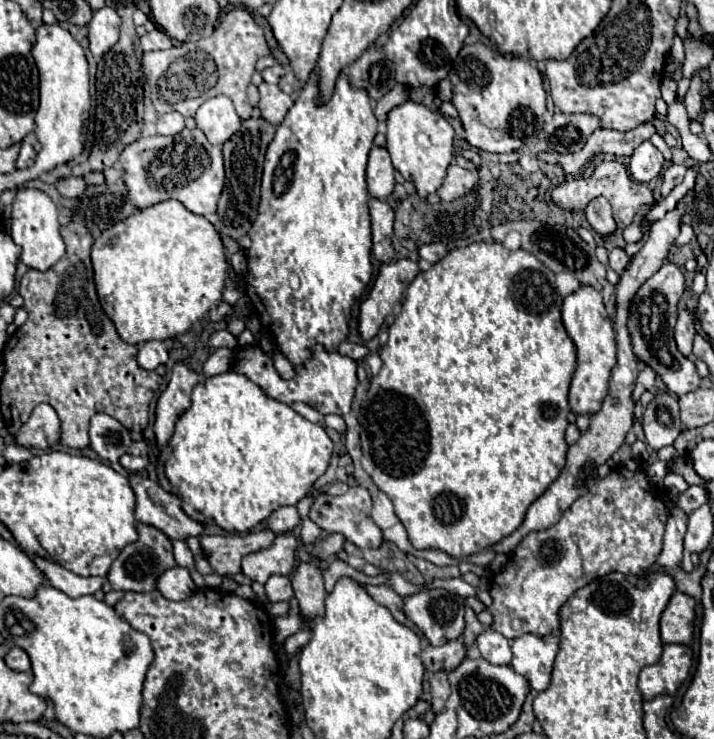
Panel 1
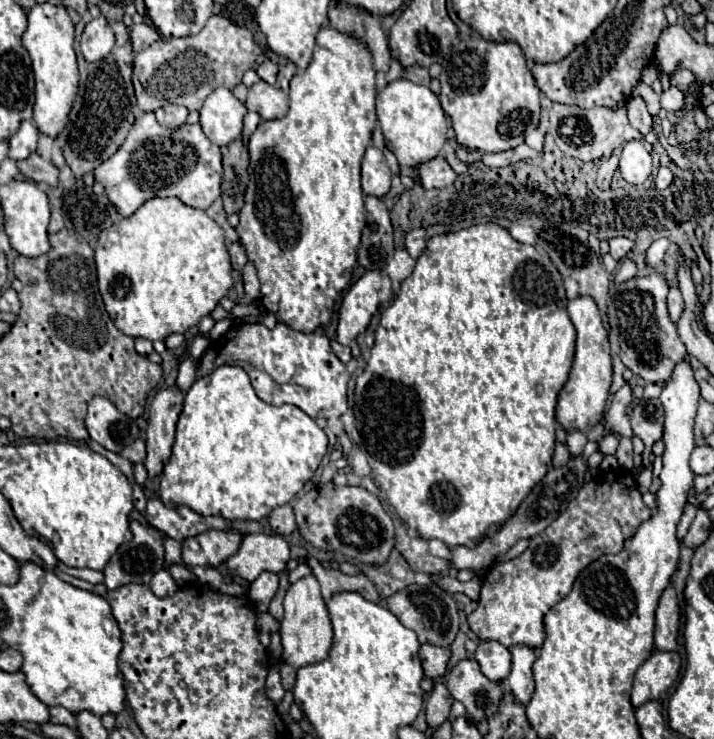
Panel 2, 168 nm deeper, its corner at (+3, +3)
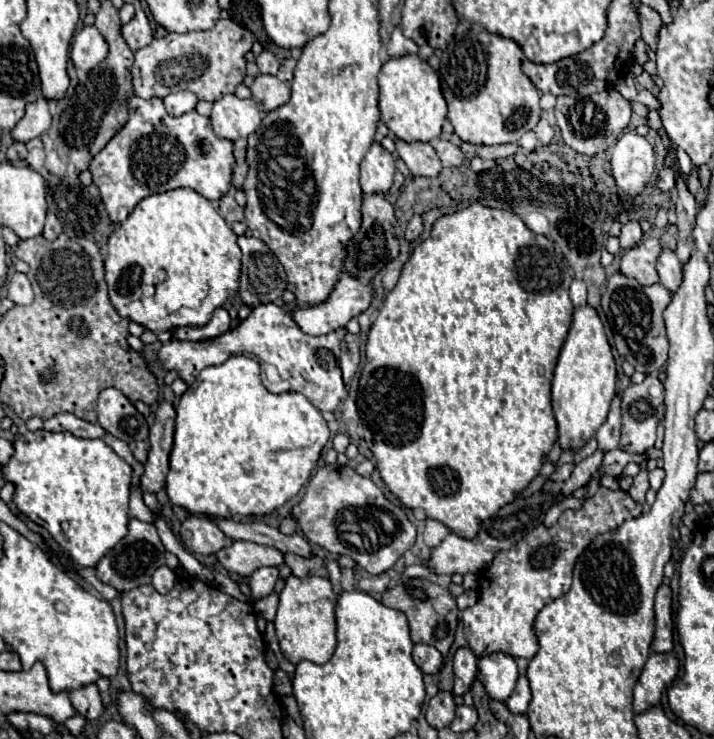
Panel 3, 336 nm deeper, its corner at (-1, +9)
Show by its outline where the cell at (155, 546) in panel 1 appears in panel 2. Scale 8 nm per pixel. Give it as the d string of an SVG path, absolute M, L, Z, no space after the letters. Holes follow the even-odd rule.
M138 520L130 522L130 530L134 534L132 540L122 544L104 568L104 584L108 590L116 590L124 584L148 584L150 578L164 568L164 536L154 526L140 524Z

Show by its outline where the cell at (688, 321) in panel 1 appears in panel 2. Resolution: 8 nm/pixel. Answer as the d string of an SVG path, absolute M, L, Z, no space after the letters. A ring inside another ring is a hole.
M670 288L670 294L668 294L668 312L670 312L672 322L678 322L682 312L684 312L684 300L682 300L682 294L680 294L678 288Z

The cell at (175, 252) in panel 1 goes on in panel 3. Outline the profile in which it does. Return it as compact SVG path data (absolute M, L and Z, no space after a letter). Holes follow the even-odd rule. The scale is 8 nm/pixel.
M192 188L152 194L136 204L130 216L120 224L120 230L114 230L108 240L108 260L104 264L108 294L122 316L152 332L174 330L180 326L204 326L216 308L220 308L230 296L236 296L240 256L242 252L236 244L236 234L210 200Z

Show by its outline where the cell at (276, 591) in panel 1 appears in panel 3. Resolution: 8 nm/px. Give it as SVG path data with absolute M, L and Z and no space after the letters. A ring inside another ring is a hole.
M258 568L252 576L250 576L250 590L252 590L252 598L260 600L264 596L268 596L274 590L274 584L278 580L278 568Z

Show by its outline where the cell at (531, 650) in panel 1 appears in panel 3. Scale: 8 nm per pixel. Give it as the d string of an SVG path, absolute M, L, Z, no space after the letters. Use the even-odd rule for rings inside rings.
M520 674L512 696L506 700L506 706L512 714L526 714L530 698L532 698L532 694L530 694L530 688L528 688L528 680L526 680L524 674Z

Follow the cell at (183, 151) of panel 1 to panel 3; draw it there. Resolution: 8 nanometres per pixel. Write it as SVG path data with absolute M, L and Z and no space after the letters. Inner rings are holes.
M132 96L128 100L126 126L94 156L94 160L90 162L90 174L92 182L100 190L100 198L112 224L122 224L142 198L150 194L168 192L174 188L192 188L212 202L220 200L232 184L232 164L234 164L232 142L218 138L212 132L208 116L200 116L196 110L186 112L182 116L170 116L162 104L162 98L144 100L140 96Z

